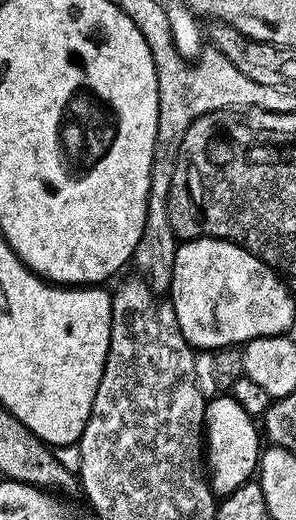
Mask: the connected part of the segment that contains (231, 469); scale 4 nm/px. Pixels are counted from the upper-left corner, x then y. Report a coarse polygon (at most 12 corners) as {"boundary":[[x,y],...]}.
{"boundary":[[230,395],[208,403],[205,460],[222,498],[259,471],[261,428]]}

